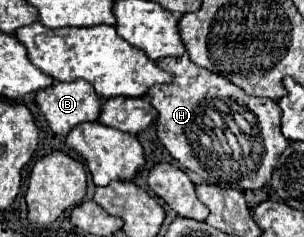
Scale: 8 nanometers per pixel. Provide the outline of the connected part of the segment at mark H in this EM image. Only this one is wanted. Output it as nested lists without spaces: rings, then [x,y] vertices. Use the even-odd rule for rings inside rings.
[[[187,55],[183,57],[163,57],[157,61],[157,65],[163,71],[169,71],[173,75],[173,81],[167,85],[155,85],[147,93],[149,103],[157,109],[157,137],[165,145],[165,149],[171,153],[173,159],[177,159],[185,169],[195,171],[201,175],[207,183],[213,185],[233,185],[243,189],[259,189],[263,187],[269,177],[271,169],[275,167],[275,157],[287,147],[287,139],[281,133],[279,123],[279,105],[273,99],[263,97],[251,97],[225,77],[211,73],[207,69],[197,67]],[[223,117],[235,117],[235,125],[243,131],[243,141],[247,149],[227,149],[217,141],[217,137],[209,135],[209,129],[219,129],[221,133],[231,125],[231,121],[223,121]],[[259,137],[259,149],[251,147]],[[255,155],[253,163],[243,163],[245,159],[251,159]]]

